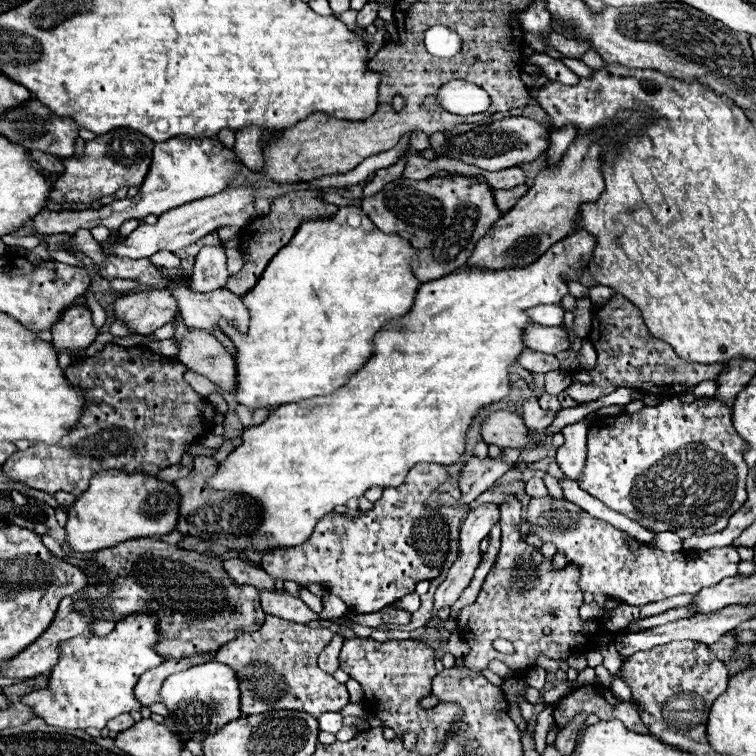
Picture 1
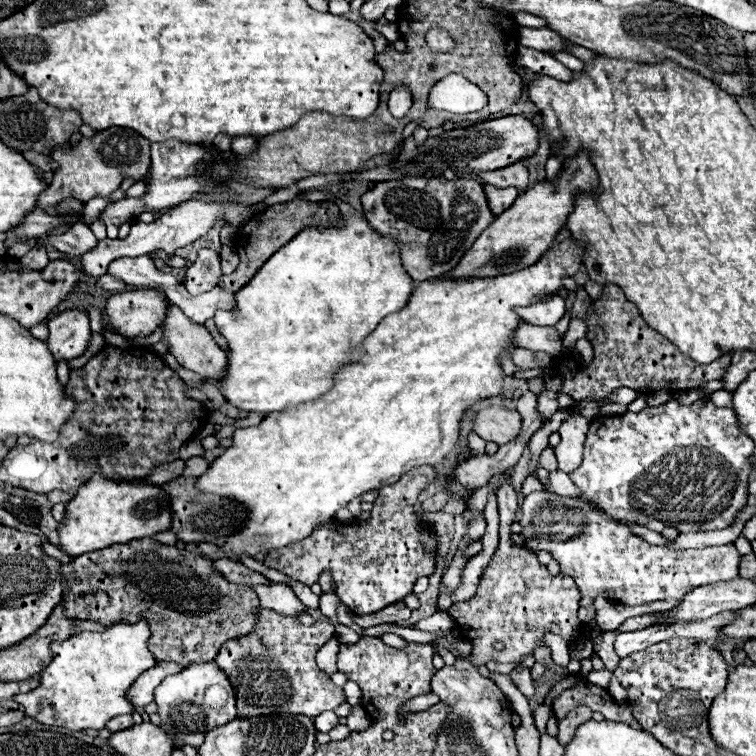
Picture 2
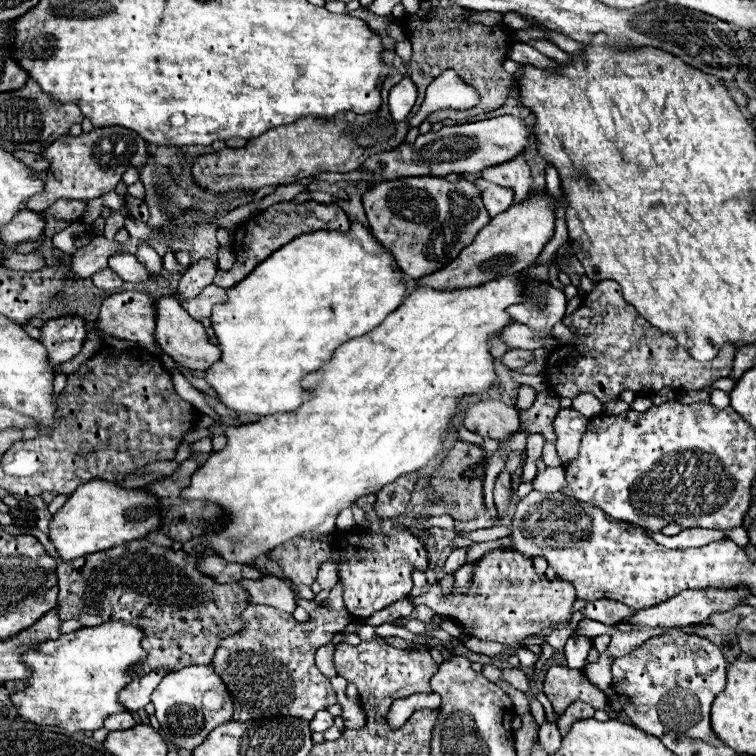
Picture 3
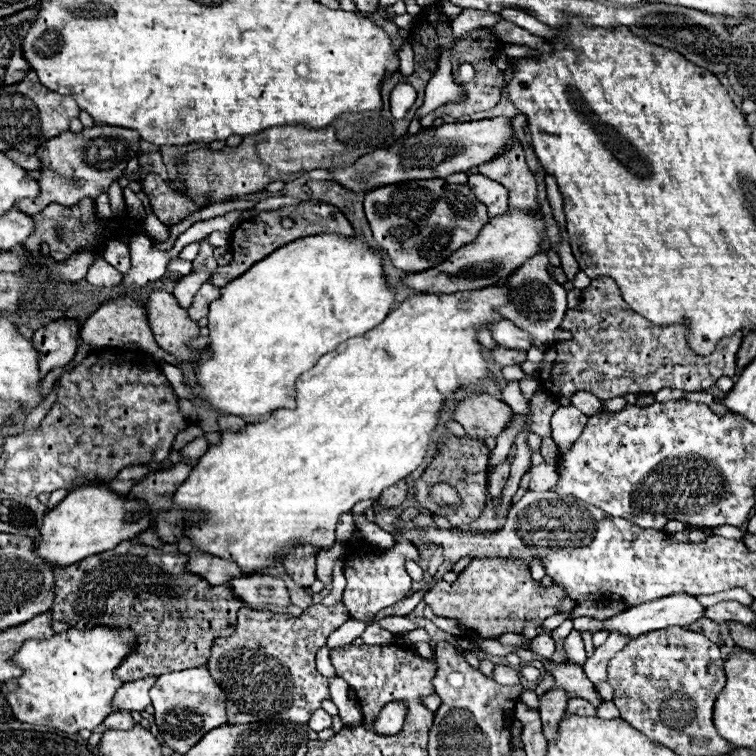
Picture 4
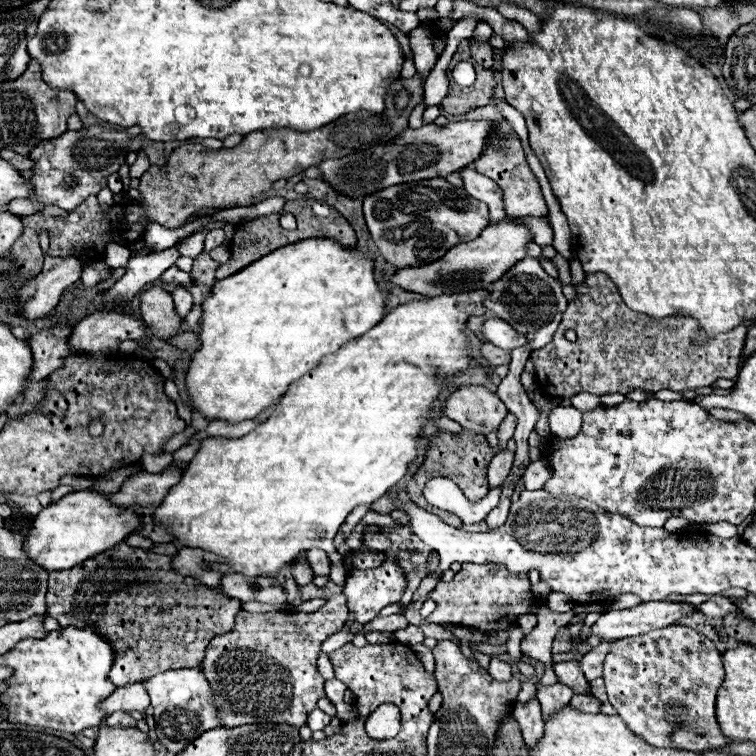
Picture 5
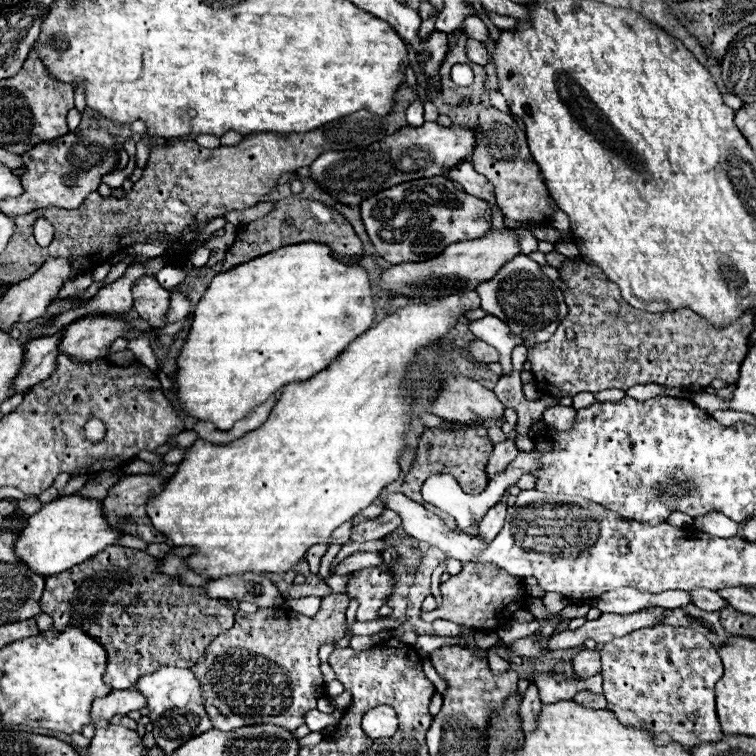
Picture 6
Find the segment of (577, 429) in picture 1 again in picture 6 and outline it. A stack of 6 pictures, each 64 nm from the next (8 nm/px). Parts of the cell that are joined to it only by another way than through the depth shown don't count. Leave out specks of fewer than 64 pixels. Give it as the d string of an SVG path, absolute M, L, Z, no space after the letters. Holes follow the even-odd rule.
M550 406L544 410L542 420L558 432L568 432L572 430L572 424L576 422L576 414L578 412L572 406Z

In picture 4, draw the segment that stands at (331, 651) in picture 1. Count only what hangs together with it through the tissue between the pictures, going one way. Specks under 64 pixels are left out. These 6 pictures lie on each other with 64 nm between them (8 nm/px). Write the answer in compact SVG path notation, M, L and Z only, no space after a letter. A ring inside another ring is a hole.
M322 646L316 654L316 666L318 666L318 672L326 678L334 678L336 672L334 672L334 666L330 664L330 648L328 646Z

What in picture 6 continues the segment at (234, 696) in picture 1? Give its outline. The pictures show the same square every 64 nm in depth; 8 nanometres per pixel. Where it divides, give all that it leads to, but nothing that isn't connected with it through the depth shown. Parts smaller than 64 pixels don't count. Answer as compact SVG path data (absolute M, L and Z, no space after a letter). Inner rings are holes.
M164 666L158 672L142 676L136 682L136 688L148 698L150 722L156 726L152 732L154 732L156 744L166 754L176 752L188 740L192 740L192 738L200 736L202 732L214 728L214 724L212 724L212 720L210 720L210 716L204 708L202 684L192 670L176 668L176 666Z

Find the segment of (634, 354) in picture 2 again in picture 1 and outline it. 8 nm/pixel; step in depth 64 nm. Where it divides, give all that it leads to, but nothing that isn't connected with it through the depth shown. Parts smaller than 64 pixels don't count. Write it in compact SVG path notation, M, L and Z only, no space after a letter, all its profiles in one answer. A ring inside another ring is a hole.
M614 294L614 298L606 306L594 310L588 340L598 352L598 364L590 372L594 384L572 382L572 386L566 388L566 394L578 402L600 400L618 388L634 388L658 396L676 396L680 392L692 390L702 380L716 380L716 376L724 370L724 364L704 366L680 360L680 356L676 356L670 344L650 336L640 316L640 310L632 302L624 300L624 296L620 294Z

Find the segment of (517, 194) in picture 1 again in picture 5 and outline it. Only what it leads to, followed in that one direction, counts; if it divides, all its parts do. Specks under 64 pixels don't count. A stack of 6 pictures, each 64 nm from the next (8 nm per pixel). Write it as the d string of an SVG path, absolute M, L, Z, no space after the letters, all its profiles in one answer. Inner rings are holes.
M464 168L462 172L462 178L464 178L464 188L470 196L474 196L476 200L488 204L490 208L490 220L496 222L496 220L502 220L506 216L506 210L504 210L504 200L502 200L502 190L498 188L498 184L490 178L486 178L484 174L478 174L476 170L472 168Z

